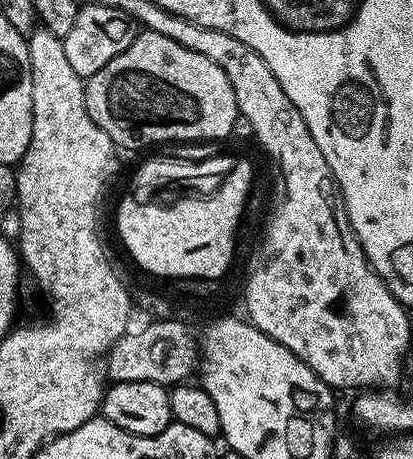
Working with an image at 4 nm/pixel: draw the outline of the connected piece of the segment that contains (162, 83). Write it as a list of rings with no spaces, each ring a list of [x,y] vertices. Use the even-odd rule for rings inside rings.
[[[142,29],[137,38],[85,82],[85,107],[118,147],[137,150],[156,142],[226,138],[237,116],[231,80],[207,56],[183,48],[159,32]]]

